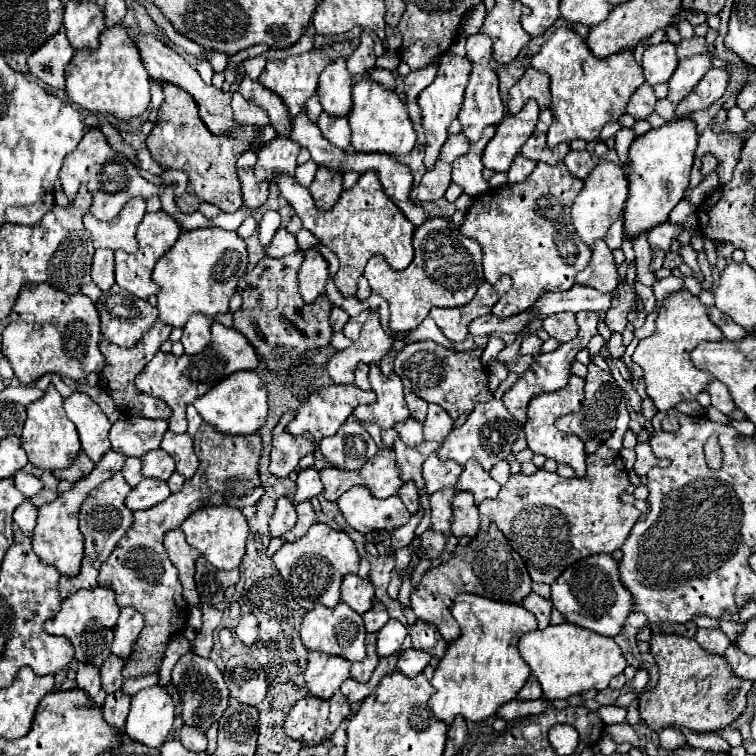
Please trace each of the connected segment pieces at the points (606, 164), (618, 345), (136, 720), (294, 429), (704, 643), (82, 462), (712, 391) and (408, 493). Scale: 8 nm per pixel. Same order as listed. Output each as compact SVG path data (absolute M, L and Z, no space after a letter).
M600 160L596 168L590 172L590 176L584 180L584 188L572 206L572 222L584 244L592 246L592 242L606 236L608 228L622 212L626 198L628 198L628 180L624 176L624 170L610 160Z
M612 334L612 338L608 340L608 348L610 348L612 358L622 360L622 356L624 356L624 352L626 352L626 346L624 346L624 342L622 342L620 334Z
M154 684L132 696L130 714L126 720L126 734L146 746L162 746L172 730L176 706L166 688Z
M332 384L332 386L326 386L326 388L320 388L318 392L314 392L304 404L300 404L298 412L296 412L296 418L288 424L288 432L290 434L312 434L316 445L319 445L322 438L327 436L334 436L336 430L346 422L346 418L352 414L352 410L360 404L372 404L376 400L376 394L372 390L364 392L360 390L358 386L344 386L344 384Z
M698 628L696 642L712 654L722 654L730 646L728 636L720 628Z
M78 452L78 456L70 462L68 468L64 468L64 470L52 470L52 474L54 474L58 480L76 482L76 480L84 478L86 474L90 474L92 468L94 468L94 462L92 462L90 458L86 458L86 454Z
M712 380L710 388L708 388L708 394L712 396L712 406L718 408L720 412L724 414L732 414L736 410L736 404L732 402L732 396L728 394L728 388L718 382L718 380Z
M406 482L406 484L400 488L398 496L402 498L402 502L406 504L406 508L408 508L412 514L420 508L420 504L418 504L418 490L416 490L416 484L414 484L414 482Z

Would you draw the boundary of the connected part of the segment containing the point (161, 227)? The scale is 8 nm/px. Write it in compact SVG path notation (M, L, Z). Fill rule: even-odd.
M164 210L160 212L148 212L142 222L138 224L138 232L136 232L136 238L138 238L138 252L136 254L128 254L124 250L118 250L114 252L116 256L116 284L132 294L136 294L138 298L148 298L152 294L158 292L158 284L152 280L152 270L154 270L154 264L158 262L158 258L162 258L172 246L174 242L178 240L180 236L180 226L176 224L176 220L166 214Z

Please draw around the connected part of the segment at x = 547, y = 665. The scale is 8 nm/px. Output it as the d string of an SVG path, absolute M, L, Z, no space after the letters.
M568 622L524 634L518 642L518 650L524 652L520 656L530 666L532 676L540 682L542 692L548 700L570 698L572 694L586 690L604 690L608 688L608 682L616 674L622 674L626 668L622 650L612 638Z

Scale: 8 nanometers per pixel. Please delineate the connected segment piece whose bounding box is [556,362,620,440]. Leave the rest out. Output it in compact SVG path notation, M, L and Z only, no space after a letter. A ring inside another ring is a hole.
M594 362L588 364L588 376L586 376L586 386L584 386L584 394L586 400L582 404L582 410L578 414L572 414L570 418L562 416L558 418L556 426L562 432L570 432L580 436L582 440L588 438L598 438L598 440L606 440L612 436L614 428L616 428L616 418L618 418L618 406L620 406L620 386L614 382L614 378L610 376L610 372L598 368Z

